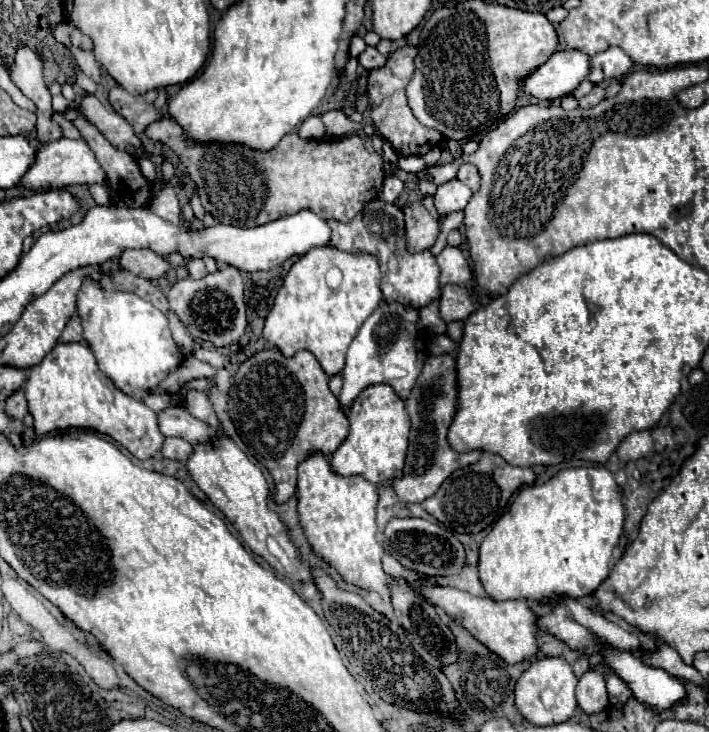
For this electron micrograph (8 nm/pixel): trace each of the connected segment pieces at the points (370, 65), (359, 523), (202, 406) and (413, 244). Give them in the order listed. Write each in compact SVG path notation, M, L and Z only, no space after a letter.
M368 46L368 48L358 56L358 62L360 62L366 70L374 70L374 68L382 68L382 64L386 62L386 58L378 52L378 48Z
M312 452L298 466L298 514L300 524L306 530L310 546L316 550L320 558L324 558L332 568L340 572L340 576L348 584L356 584L366 590L376 590L384 602L391 603L388 577L382 570L384 548L378 542L376 528L376 506L378 501L377 487L362 476L340 476L332 470L330 458L322 452Z
M190 390L188 398L186 398L186 408L192 416L198 416L200 420L210 420L210 424L218 424L218 418L214 414L214 408L206 396L206 392L198 392L198 390Z
M414 202L404 208L404 216L406 216L406 240L410 252L432 248L438 236L438 222L428 214L428 210L420 202Z

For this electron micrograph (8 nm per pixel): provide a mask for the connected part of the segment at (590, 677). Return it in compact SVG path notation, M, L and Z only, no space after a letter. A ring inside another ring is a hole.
M588 670L576 686L576 700L578 708L584 714L598 714L608 708L608 692L604 676L598 670Z

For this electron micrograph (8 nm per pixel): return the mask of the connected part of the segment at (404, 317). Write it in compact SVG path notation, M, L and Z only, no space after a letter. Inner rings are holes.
M380 302L378 308L360 326L356 338L352 340L348 348L346 366L342 370L344 386L342 386L338 400L344 408L348 408L368 384L380 384L380 382L390 384L402 400L408 398L426 360L426 348L424 348L422 338L418 336L418 312L420 312L418 308L404 306L398 302ZM398 370L408 372L408 374L402 378L386 376L386 372L398 372Z

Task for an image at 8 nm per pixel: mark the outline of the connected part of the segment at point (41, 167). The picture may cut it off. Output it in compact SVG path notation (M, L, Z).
M60 138L46 148L42 148L42 156L38 156L38 164L26 172L26 176L20 182L26 188L34 190L50 190L50 188L66 188L72 184L106 184L106 174L100 168L94 152L90 150L88 142L84 138L80 140L70 140L70 138Z

